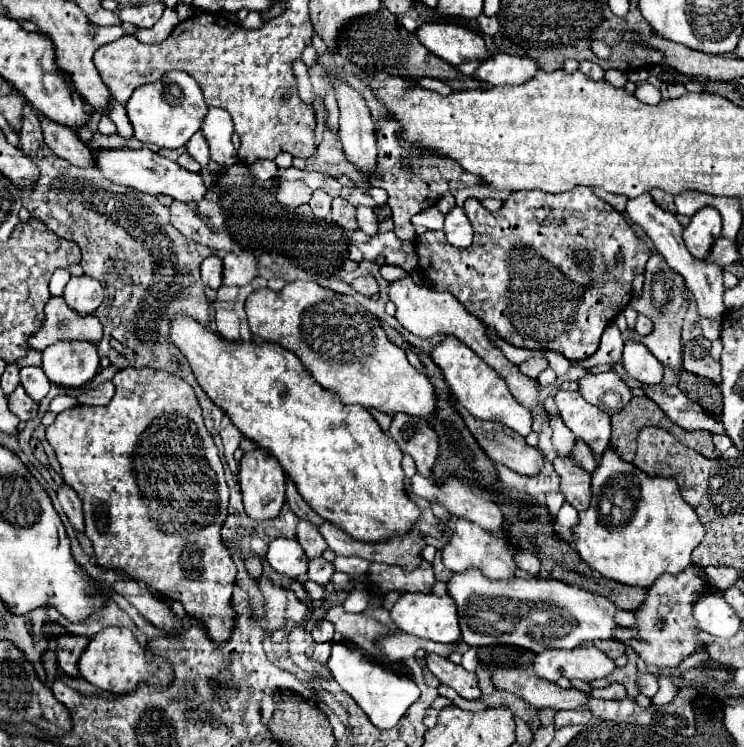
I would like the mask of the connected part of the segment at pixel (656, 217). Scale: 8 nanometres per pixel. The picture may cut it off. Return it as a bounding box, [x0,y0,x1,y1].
[626,194,725,320]

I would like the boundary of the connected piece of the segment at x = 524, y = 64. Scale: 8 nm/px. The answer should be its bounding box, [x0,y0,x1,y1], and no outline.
[475,54,539,86]

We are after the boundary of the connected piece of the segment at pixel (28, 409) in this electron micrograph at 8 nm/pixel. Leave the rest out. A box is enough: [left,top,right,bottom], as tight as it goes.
[9,386,37,420]

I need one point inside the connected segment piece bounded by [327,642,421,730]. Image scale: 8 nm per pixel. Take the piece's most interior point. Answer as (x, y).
(385, 697)

